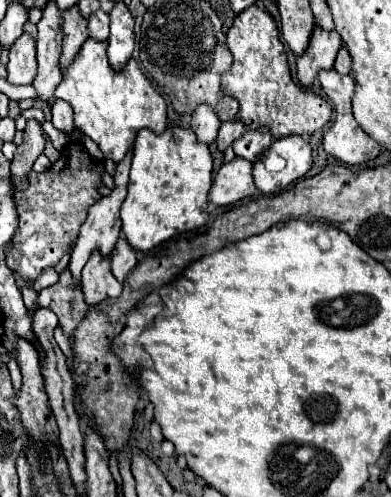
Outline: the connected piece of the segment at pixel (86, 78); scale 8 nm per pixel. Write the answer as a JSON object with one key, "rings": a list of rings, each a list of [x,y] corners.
{"rings":[[[89,37],[83,43],[83,47],[75,55],[75,59],[63,71],[63,79],[61,79],[59,87],[55,89],[55,99],[59,99],[59,97],[73,107],[75,127],[81,129],[87,137],[91,137],[99,145],[99,149],[105,153],[105,157],[113,159],[115,163],[119,163],[125,157],[125,153],[133,147],[133,141],[135,141],[135,135],[139,129],[149,127],[149,129],[161,133],[167,127],[165,99],[151,87],[149,79],[141,73],[135,59],[129,59],[129,63],[121,71],[115,71],[107,59],[107,41],[97,41],[93,37]]]}

